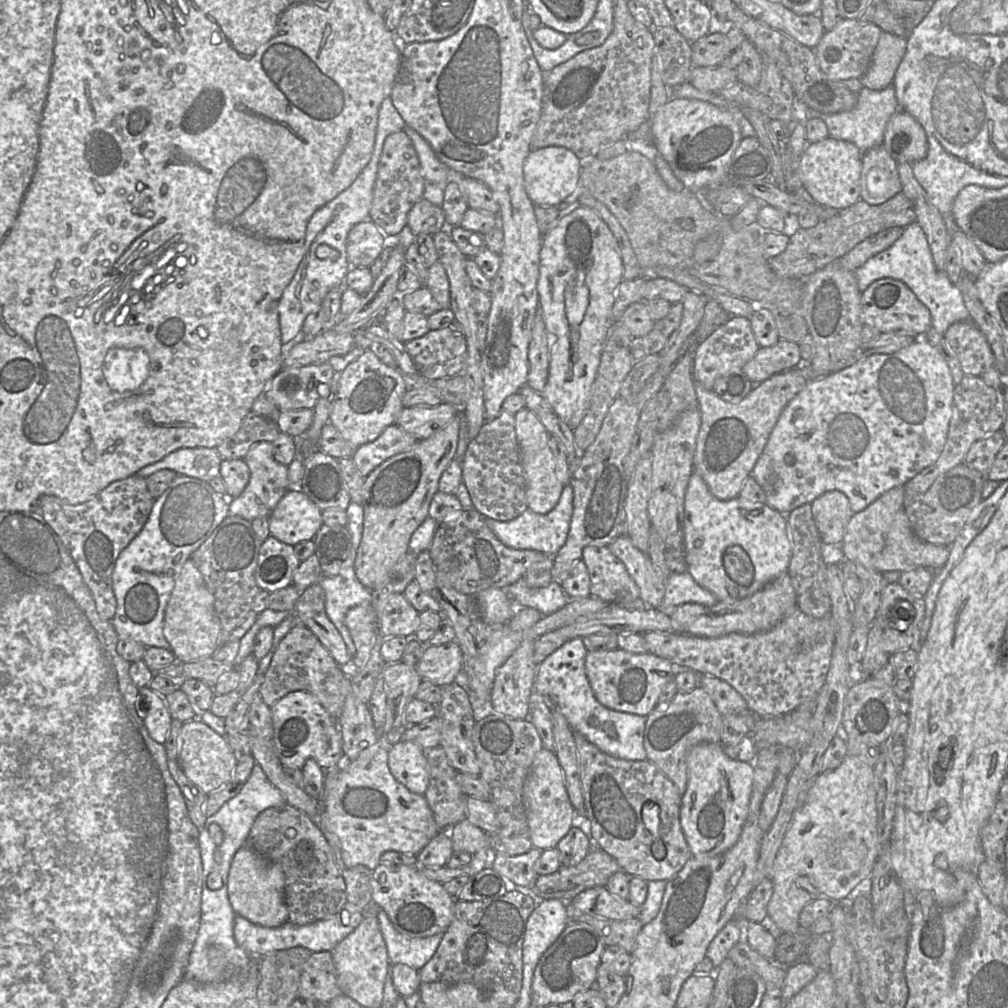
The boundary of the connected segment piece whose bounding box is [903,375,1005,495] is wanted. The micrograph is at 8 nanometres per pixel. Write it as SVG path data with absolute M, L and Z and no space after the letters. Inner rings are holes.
M965 375L955 387L953 415L945 446L934 464L904 484L905 495L918 495L926 492L941 475L964 462L968 451L975 442L1001 431L1004 419L1005 399L1002 390L992 388L980 376Z

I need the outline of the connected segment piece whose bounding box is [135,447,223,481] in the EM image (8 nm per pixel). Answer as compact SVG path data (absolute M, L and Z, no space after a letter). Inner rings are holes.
M216 447L180 448L163 459L145 466L135 475L146 478L159 470L170 469L175 471L177 475L182 474L210 481L214 477L220 476L222 460Z

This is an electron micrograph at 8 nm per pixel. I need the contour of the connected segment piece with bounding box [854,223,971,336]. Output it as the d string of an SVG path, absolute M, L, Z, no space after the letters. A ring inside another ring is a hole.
M917 223L904 227L901 237L890 248L871 257L854 272L861 292L874 281L884 278L892 278L904 282L913 291L916 297L928 308L931 314L932 328L942 336L944 336L949 326L953 323L971 320L962 291L956 284L950 281L945 272L936 267L927 237Z

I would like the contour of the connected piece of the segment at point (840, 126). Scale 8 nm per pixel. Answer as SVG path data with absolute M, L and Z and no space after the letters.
M892 84L882 90L871 90L863 87L859 92L856 105L848 111L825 114L807 108L801 101L798 101L797 121L819 118L826 123L830 137L851 142L862 152L865 152L872 147L883 145L887 122L899 110L901 109Z

